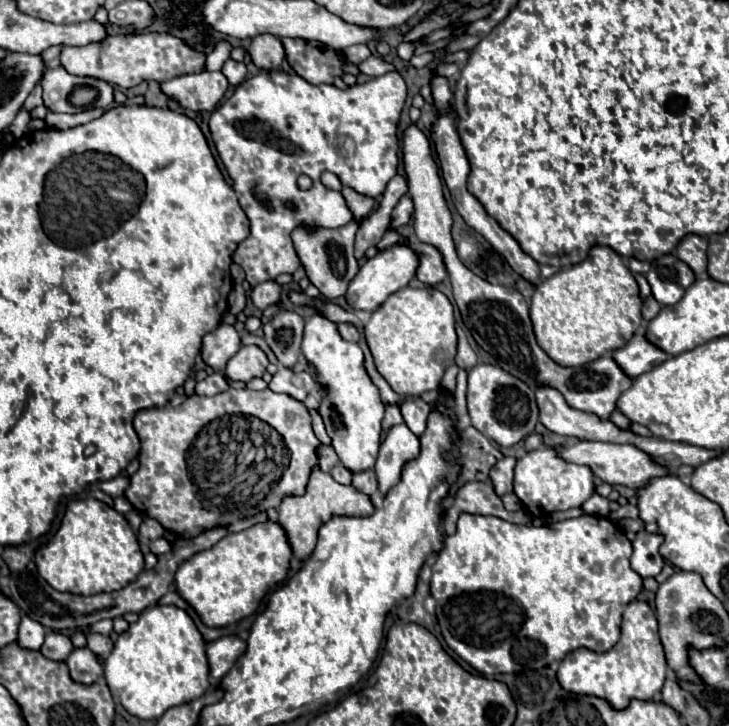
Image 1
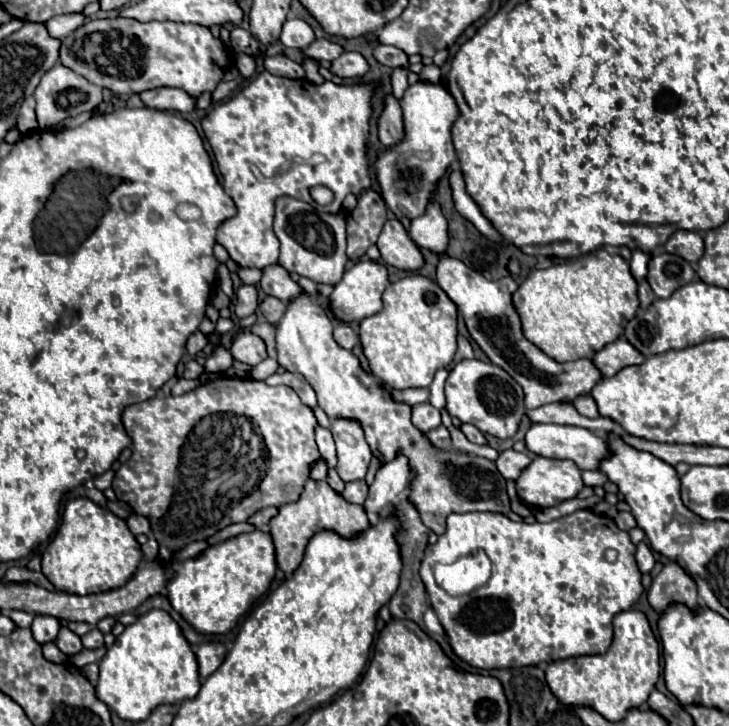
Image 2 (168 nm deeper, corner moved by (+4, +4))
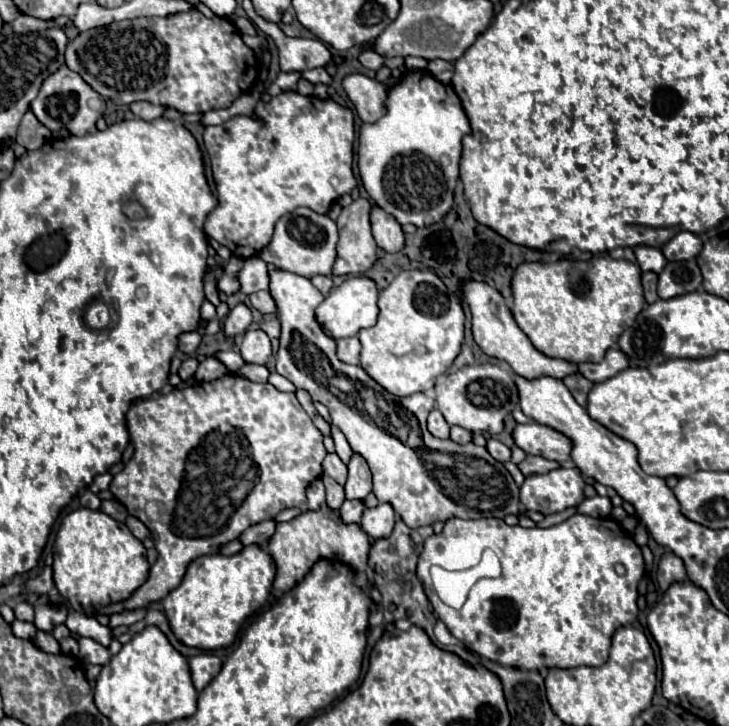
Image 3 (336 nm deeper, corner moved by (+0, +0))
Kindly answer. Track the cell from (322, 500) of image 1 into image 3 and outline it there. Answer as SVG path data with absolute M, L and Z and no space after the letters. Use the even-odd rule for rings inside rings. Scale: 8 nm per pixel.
M320 506L318 510L306 510L290 522L280 522L274 536L270 538L270 554L276 562L276 580L274 588L286 592L292 590L320 558L342 560L352 566L356 572L366 570L370 550L370 536L362 530L360 524L346 524L338 510Z

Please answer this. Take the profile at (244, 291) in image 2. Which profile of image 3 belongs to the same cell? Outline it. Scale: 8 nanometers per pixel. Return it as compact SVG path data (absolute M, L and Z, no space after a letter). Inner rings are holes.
M238 304L230 310L230 314L226 316L224 322L224 334L226 336L236 336L236 334L244 334L248 330L248 326L252 324L252 312L246 304Z

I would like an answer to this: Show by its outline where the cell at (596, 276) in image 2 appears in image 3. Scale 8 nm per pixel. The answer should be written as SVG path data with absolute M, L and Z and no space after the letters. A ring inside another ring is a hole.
M596 256L586 262L562 260L552 264L520 264L512 278L514 320L518 328L530 338L532 346L548 358L560 358L574 364L600 362L606 350L616 346L620 334L628 326L632 326L644 306L640 274L642 270L638 268L638 264L632 264L624 258L616 260L610 256Z

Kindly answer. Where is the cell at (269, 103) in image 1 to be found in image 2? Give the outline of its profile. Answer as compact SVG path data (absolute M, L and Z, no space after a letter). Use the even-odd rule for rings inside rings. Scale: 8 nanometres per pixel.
M264 70L234 98L224 100L224 104L216 104L210 110L210 114L202 118L204 136L212 146L218 170L224 178L222 186L236 204L236 216L226 218L218 226L216 240L228 250L230 258L238 266L264 268L276 264L278 240L272 230L272 218L274 218L274 200L278 196L300 198L316 206L316 210L320 212L336 214L346 194L360 196L364 190L370 188L370 164L366 154L366 138L370 128L368 122L372 114L370 96L372 96L372 84L340 86L334 82L324 82L322 86L316 86L308 80L280 78ZM314 186L330 188L334 192L334 200L326 206L316 204L316 200L310 196L310 188Z

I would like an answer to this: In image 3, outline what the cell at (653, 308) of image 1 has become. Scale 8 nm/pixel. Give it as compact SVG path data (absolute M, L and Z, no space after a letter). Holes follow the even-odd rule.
M646 272L642 274L642 288L644 288L644 298L648 304L656 302L658 300L658 294L656 294L656 282L658 282L658 276L654 272Z

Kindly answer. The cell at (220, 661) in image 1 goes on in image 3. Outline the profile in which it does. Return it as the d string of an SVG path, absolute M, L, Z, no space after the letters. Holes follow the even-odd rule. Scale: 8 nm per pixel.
M208 652L198 654L198 656L192 656L192 658L188 660L188 664L190 664L192 680L194 680L194 686L196 686L198 692L200 692L200 690L220 672L220 668L222 668L222 660L220 660L218 656L214 656L214 654L208 654Z

